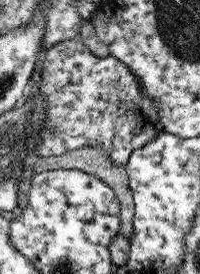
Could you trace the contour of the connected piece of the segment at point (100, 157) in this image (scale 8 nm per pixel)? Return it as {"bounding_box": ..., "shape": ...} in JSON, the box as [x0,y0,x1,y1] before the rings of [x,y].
{"bounding_box":[31,148,135,240],"shape":[[[80,148],[55,157],[33,157],[31,164],[35,172],[46,170],[64,170],[78,169],[93,175],[110,185],[115,192],[116,198],[120,204],[121,233],[129,240],[133,233],[133,218],[135,216],[135,205],[133,192],[129,185],[129,176],[127,175],[124,165],[117,165],[102,148]]]}

